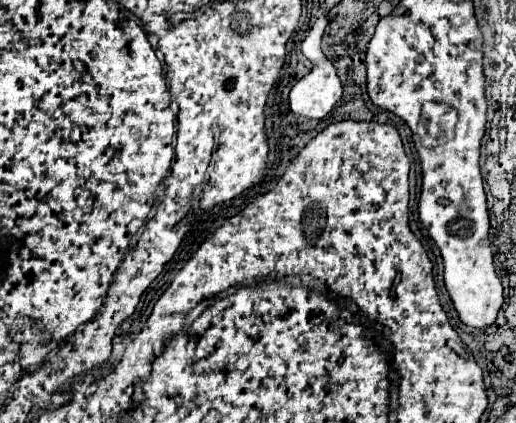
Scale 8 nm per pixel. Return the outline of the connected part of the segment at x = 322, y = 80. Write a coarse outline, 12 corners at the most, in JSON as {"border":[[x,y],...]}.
{"border":[[319,16],[301,52],[314,64],[289,92],[291,112],[317,120],[341,100],[337,70],[321,50]]}

